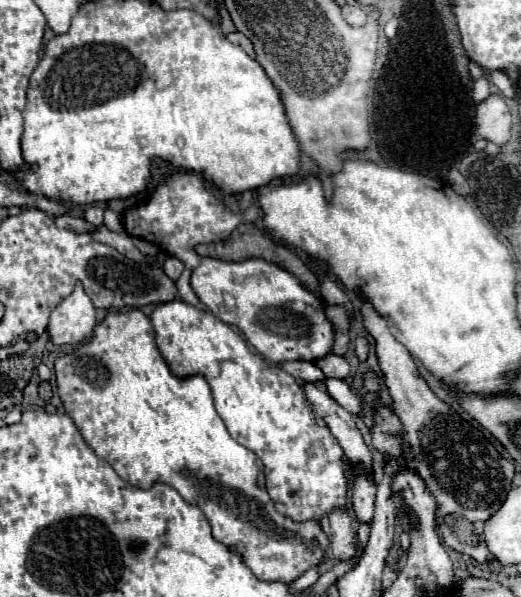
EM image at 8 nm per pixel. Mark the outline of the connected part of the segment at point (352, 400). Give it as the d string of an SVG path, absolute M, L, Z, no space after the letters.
M325 377L323 383L325 383L329 395L331 395L341 407L345 407L349 413L361 415L361 403L359 403L359 399L351 393L351 389L349 389L349 385L347 385L345 381L335 379L335 377Z

